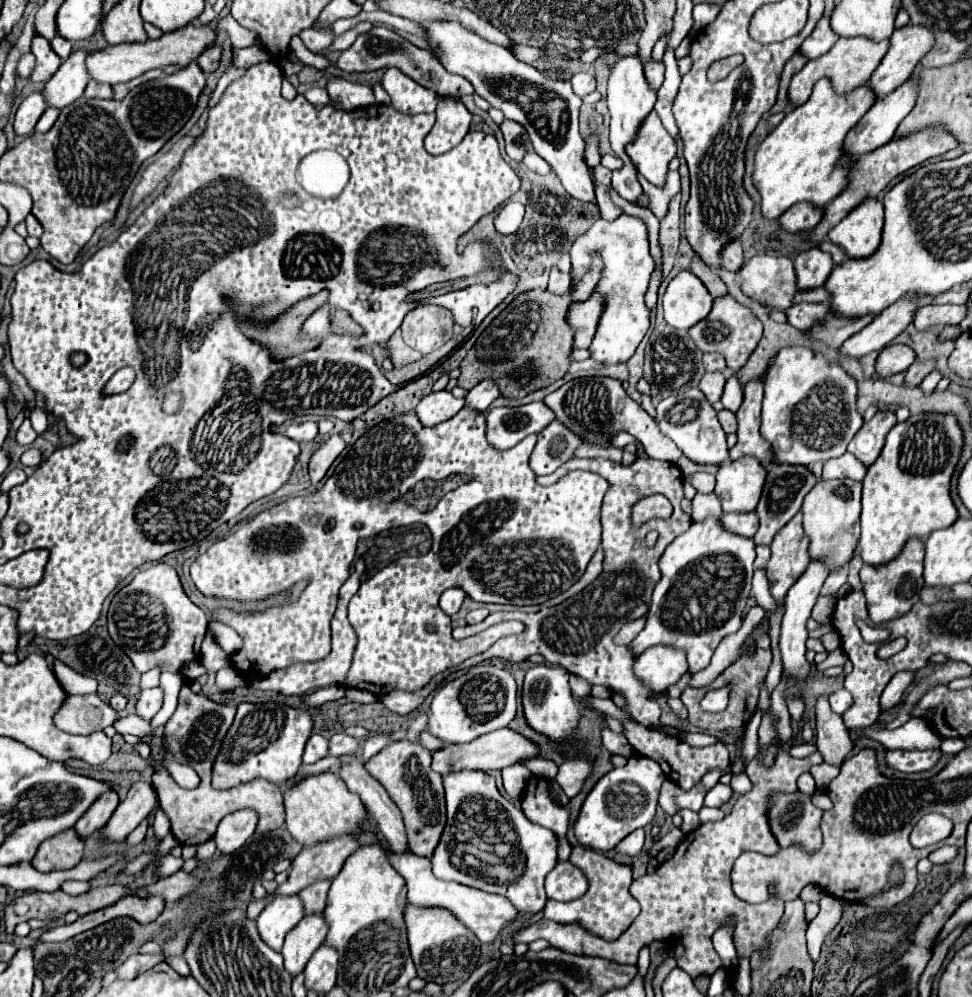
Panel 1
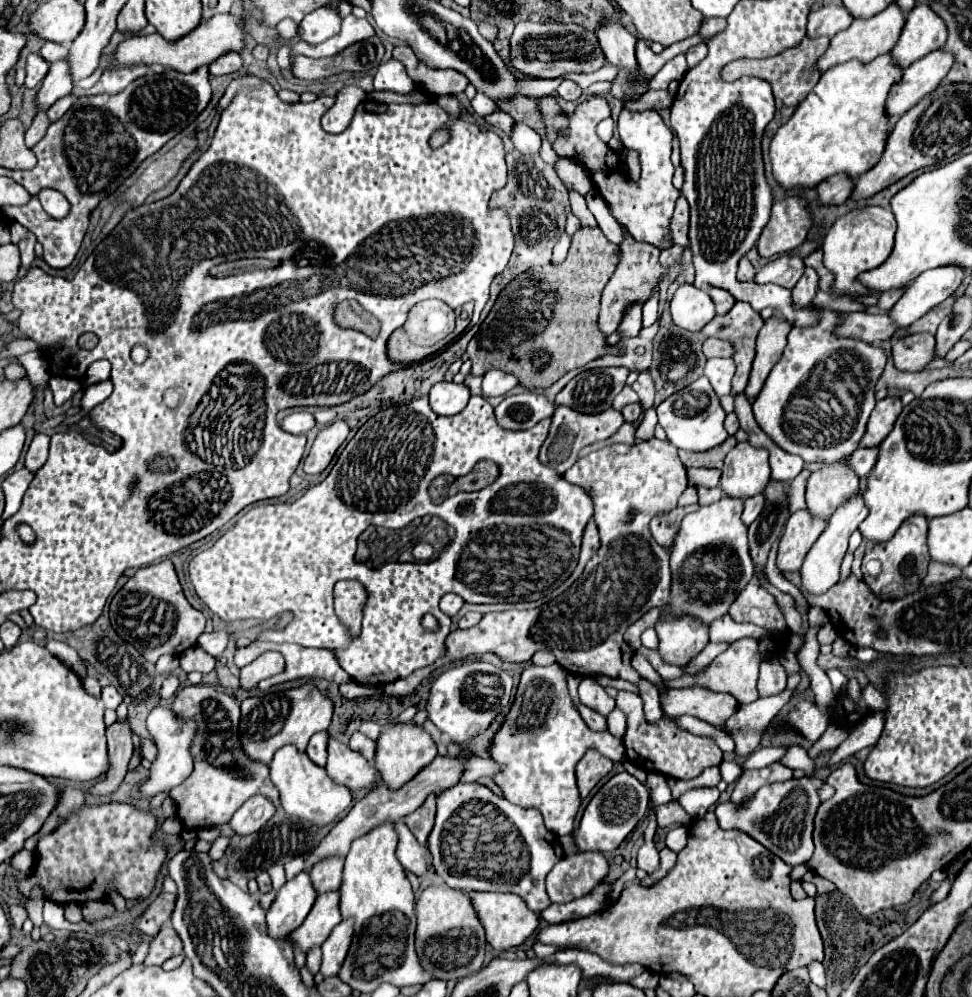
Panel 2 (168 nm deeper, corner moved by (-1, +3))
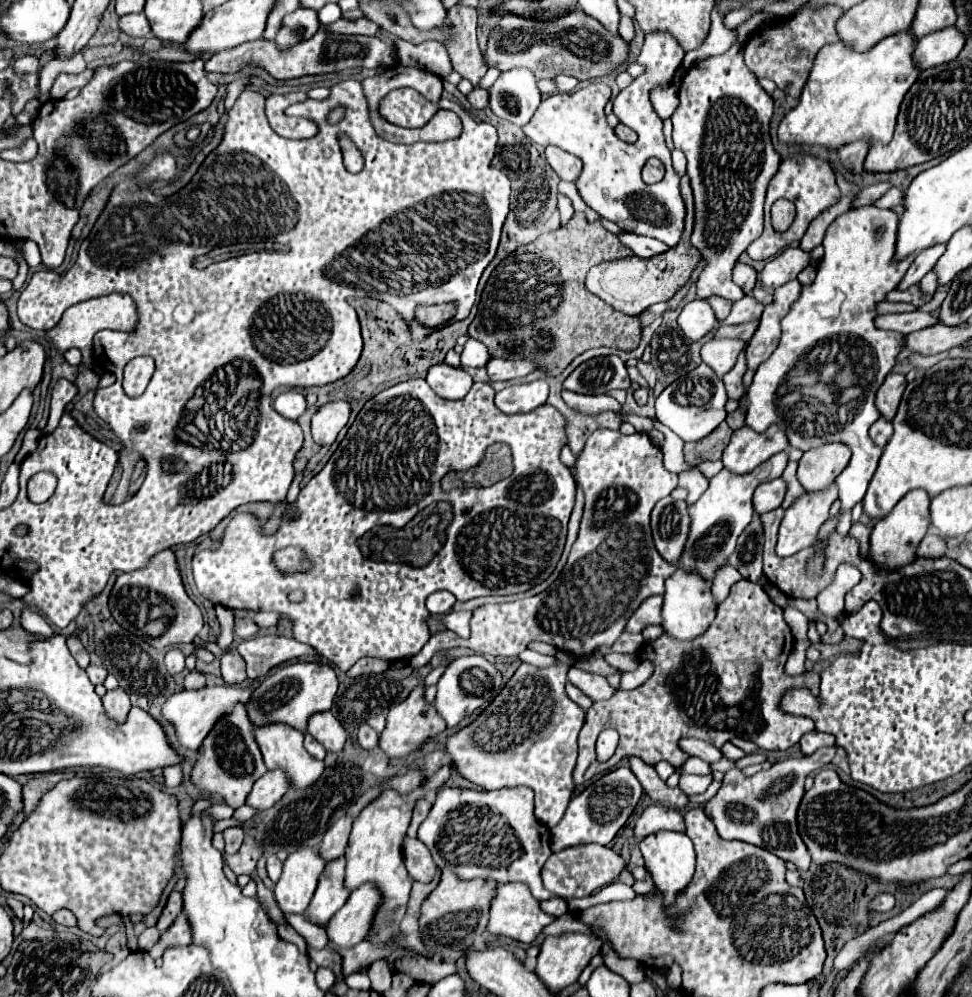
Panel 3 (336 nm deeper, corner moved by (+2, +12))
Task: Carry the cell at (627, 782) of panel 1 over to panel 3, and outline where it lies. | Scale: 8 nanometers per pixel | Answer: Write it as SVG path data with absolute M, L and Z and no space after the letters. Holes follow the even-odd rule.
M619 767L619 769L603 775L601 779L591 783L581 795L577 795L569 801L567 813L551 829L551 851L561 851L565 847L573 847L573 845L581 845L581 843L609 845L613 841L613 837L617 835L617 831L627 823L641 793L643 793L643 787L629 767Z

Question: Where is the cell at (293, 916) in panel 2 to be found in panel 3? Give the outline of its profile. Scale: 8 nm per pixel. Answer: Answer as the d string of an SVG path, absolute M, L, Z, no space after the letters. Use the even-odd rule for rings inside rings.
M311 847L295 849L283 863L283 875L275 885L275 899L285 913L303 913L317 887L325 861Z

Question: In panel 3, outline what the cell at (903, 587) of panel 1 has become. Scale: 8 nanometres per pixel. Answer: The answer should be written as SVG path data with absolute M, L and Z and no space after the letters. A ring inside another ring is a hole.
M915 489L913 493L907 493L893 507L893 513L889 513L889 517L885 515L881 521L875 523L875 527L871 531L871 541L869 541L871 543L869 559L885 569L901 567L901 565L913 561L917 545L925 537L929 525L931 525L931 521L929 521L929 495L923 489Z

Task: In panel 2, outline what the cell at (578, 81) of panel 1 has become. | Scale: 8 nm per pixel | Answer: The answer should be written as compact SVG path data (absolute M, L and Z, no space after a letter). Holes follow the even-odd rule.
M564 80L558 88L558 96L564 100L578 100L582 96L582 88L574 80Z

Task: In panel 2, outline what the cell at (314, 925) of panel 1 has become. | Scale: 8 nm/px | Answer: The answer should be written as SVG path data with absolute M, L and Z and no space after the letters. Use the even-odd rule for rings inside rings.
M338 892L320 894L316 898L310 914L302 922L302 926L296 928L292 932L292 936L286 938L286 942L290 946L298 946L304 952L322 946L322 942L328 938L332 928L342 922L340 910L338 910L338 900L340 900Z

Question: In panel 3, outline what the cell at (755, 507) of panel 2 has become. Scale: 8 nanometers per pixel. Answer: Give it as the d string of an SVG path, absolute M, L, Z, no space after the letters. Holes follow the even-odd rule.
M781 477L761 483L755 489L755 495L753 495L755 511L757 513L767 513L767 511L773 511L773 509L781 507L781 503L785 499L785 493L787 493L787 483Z

